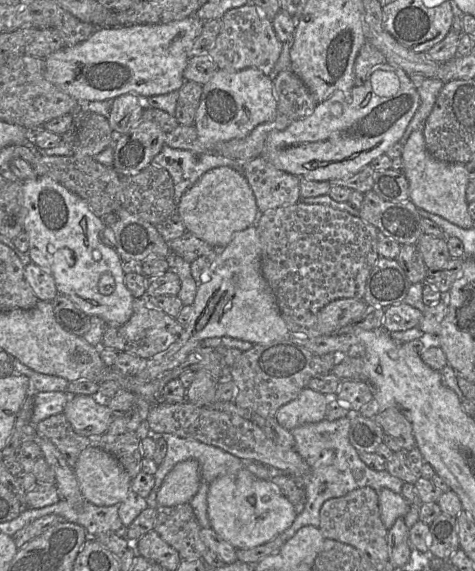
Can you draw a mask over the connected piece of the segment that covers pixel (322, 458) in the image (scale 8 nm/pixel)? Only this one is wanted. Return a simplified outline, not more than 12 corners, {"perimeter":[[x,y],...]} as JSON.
{"perimeter":[[351,417],[291,430],[309,466],[307,502],[281,536],[319,527],[320,509],[352,490],[404,482],[376,471],[349,439]]}

